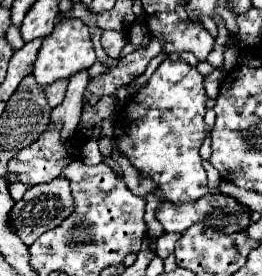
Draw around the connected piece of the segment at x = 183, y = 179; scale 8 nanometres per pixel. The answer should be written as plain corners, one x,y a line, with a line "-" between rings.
164,60
152,74
146,86
142,86
130,100
126,100
122,114
114,126
114,148
124,154
132,166
136,166
144,176
152,176
154,180
160,182
158,194
162,194
164,200
174,202
174,204
184,204
184,202
194,202
202,198
204,194
210,192
208,180
206,180
206,170
202,166
202,158
198,154
204,136
206,136
206,92
202,84
204,76
190,64
182,60

